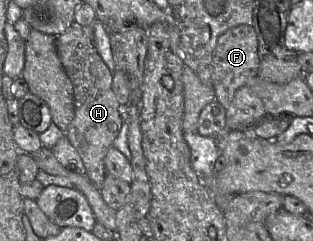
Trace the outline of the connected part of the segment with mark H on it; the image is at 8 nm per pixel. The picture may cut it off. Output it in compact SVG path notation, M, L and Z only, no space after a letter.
M72 25L56 36L55 43L73 87L74 118L65 133L83 161L86 177L100 187L106 177L105 156L121 130L124 107L120 106L112 89L113 73L104 63L84 27Z

